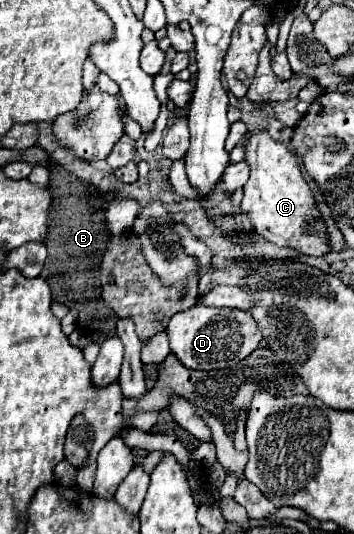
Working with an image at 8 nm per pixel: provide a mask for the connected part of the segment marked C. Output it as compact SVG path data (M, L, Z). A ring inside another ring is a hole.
M255 131L245 147L245 161L251 165L251 177L243 187L241 213L249 217L253 231L271 243L295 249L301 255L327 255L331 251L329 233L317 209L313 191L299 169L297 155L287 145L271 139L267 131Z

